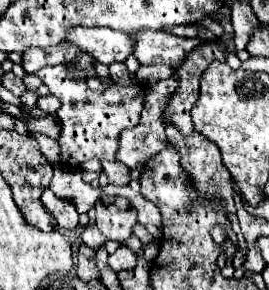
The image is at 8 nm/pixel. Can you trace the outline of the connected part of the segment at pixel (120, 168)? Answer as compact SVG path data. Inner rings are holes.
M117 160L103 162L103 172L109 176L109 182L115 186L127 186L131 182L131 174L129 174L131 170Z

